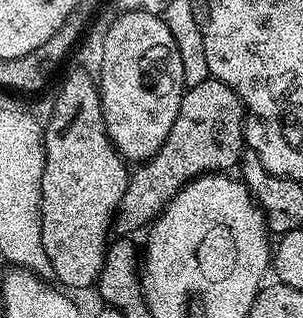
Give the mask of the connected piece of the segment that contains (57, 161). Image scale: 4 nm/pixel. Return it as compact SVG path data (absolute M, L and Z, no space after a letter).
M69 71L61 83L61 92L53 103L49 123L44 124L45 164L41 182L41 224L43 225L43 249L49 258L52 278L57 278L62 288L89 287L96 284L101 275L105 249L111 239L117 206L127 193L127 181L131 171L126 160L115 149L105 128L101 108L101 92L98 84L85 71Z

